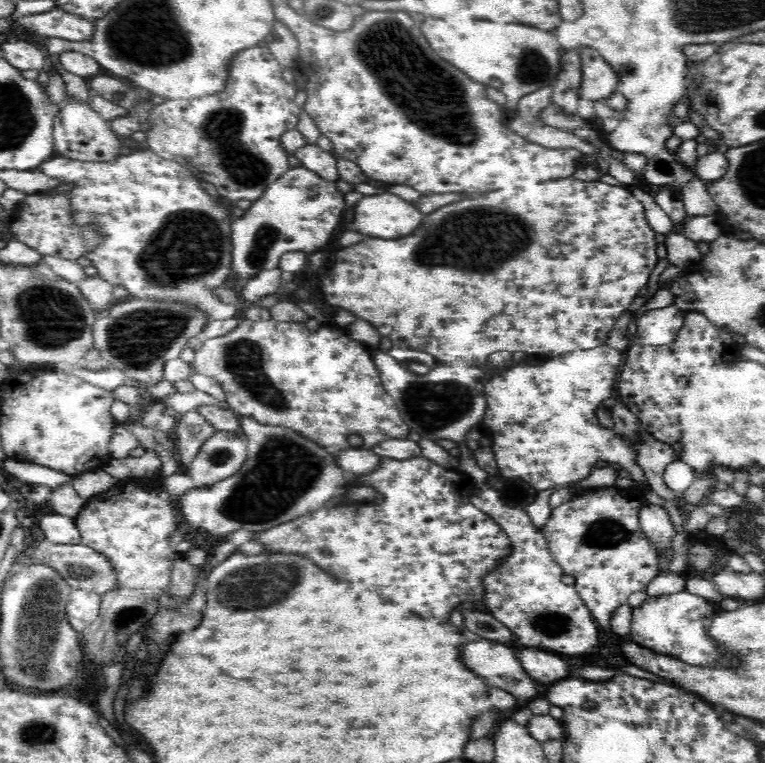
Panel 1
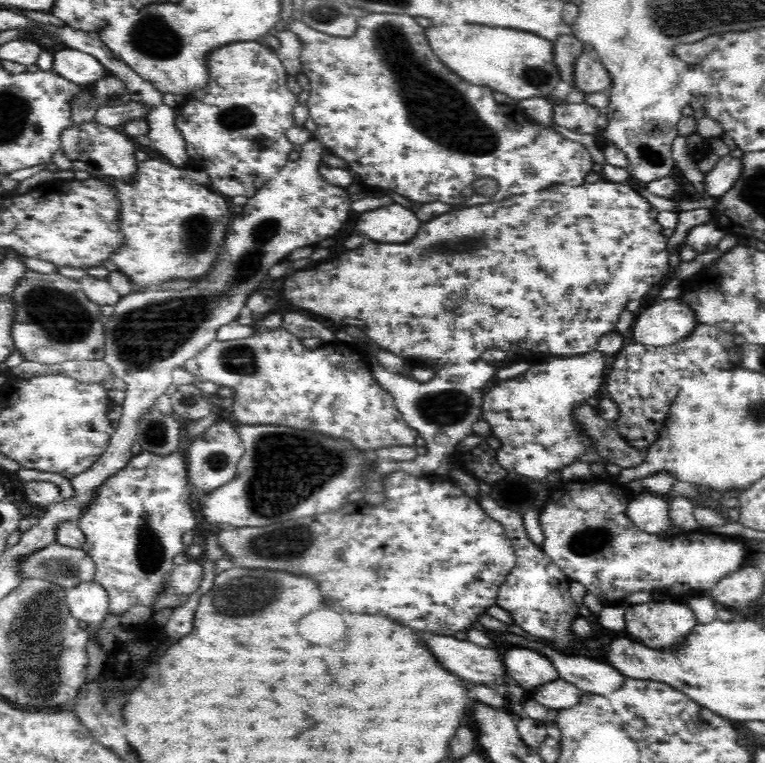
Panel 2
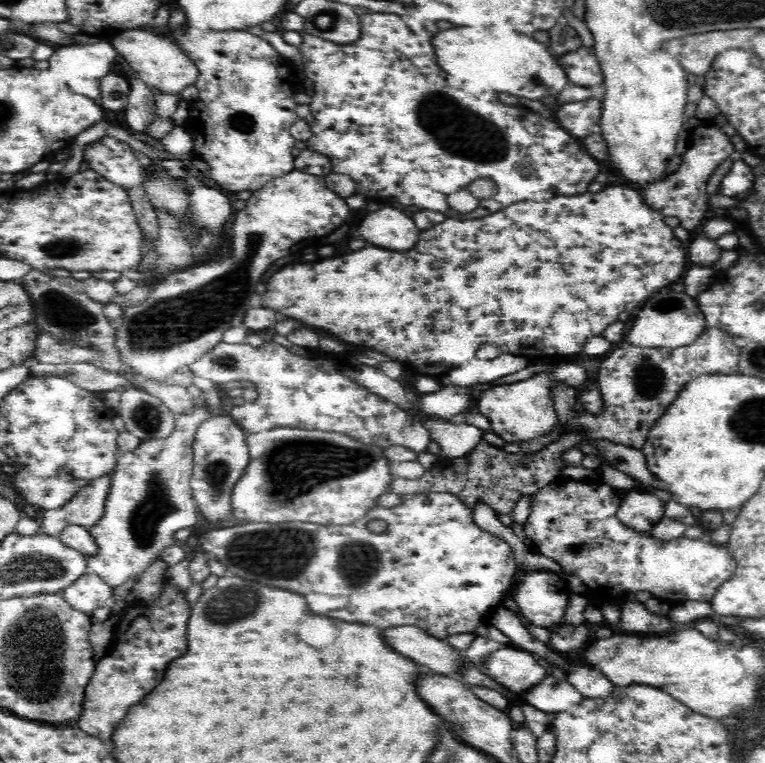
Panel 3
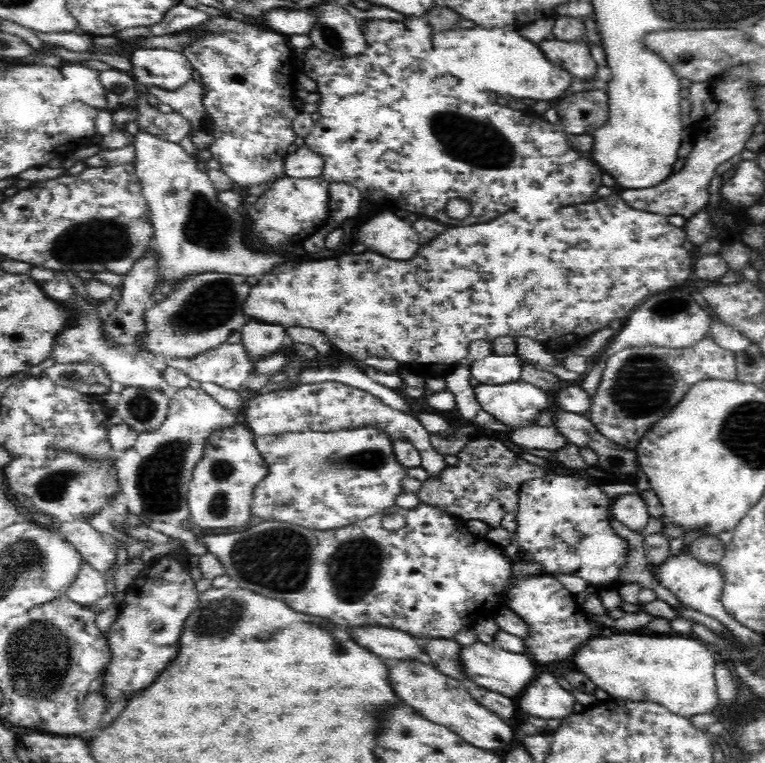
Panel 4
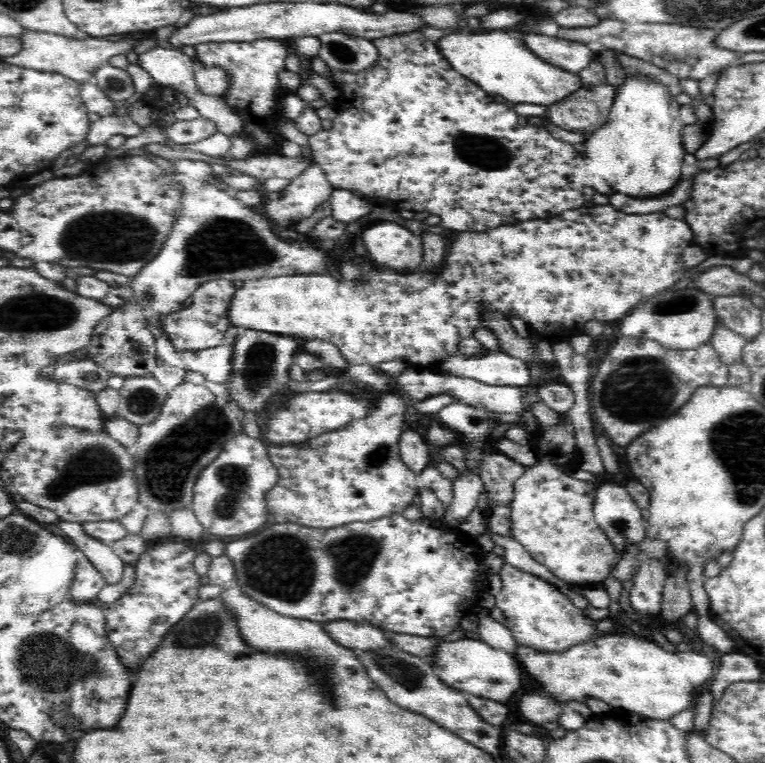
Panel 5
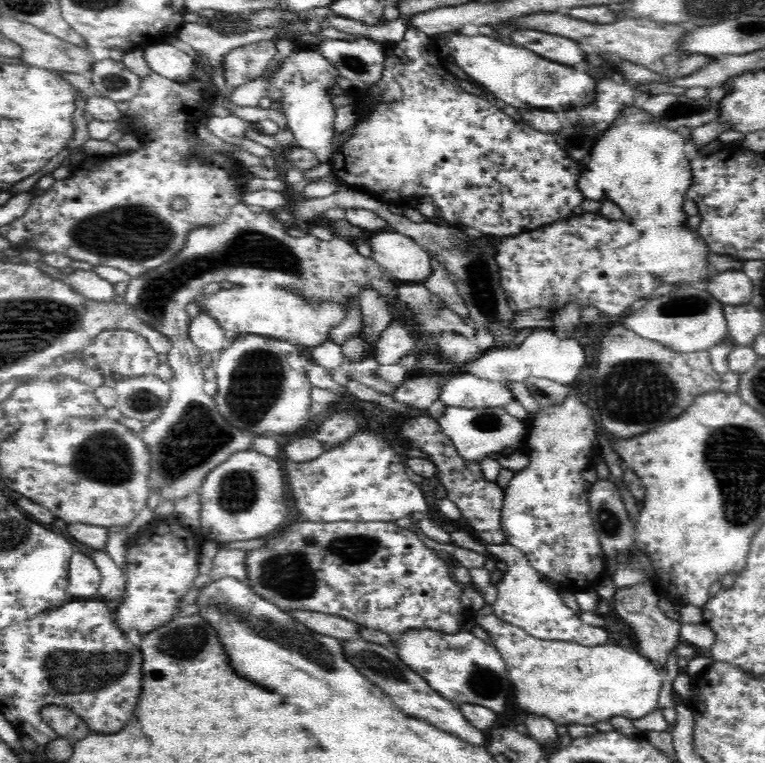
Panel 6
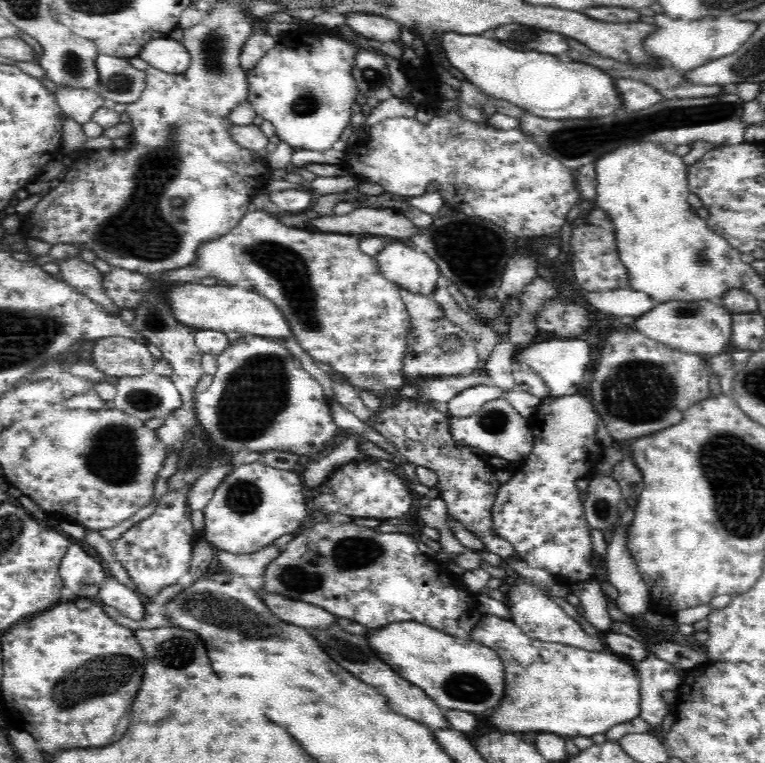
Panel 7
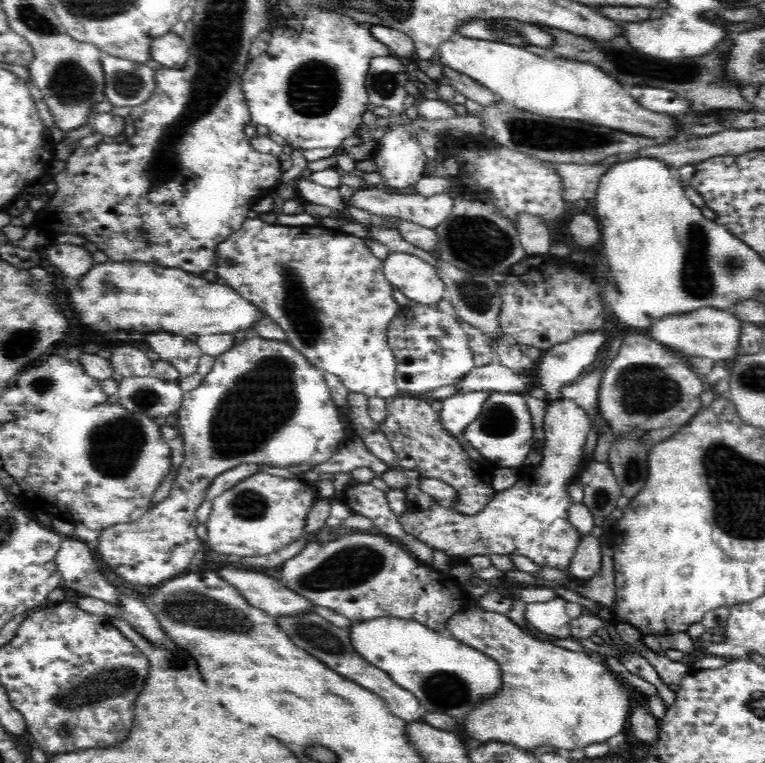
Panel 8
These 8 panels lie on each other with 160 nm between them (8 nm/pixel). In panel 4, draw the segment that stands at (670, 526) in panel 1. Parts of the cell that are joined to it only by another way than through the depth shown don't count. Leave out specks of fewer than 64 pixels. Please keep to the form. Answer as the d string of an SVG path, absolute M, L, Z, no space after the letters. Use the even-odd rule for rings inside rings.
M627 494L618 497L613 505L609 505L616 521L635 531L641 531L650 522L650 513L646 501L640 495Z

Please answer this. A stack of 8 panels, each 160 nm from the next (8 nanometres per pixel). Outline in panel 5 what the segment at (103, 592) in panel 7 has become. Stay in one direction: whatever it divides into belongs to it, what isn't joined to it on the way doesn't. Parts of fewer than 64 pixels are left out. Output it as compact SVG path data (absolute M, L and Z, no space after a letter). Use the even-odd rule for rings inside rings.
M60 520L58 528L74 542L78 551L100 571L106 584L116 584L122 578L125 562L114 553L110 544L98 540L84 531L82 523Z

